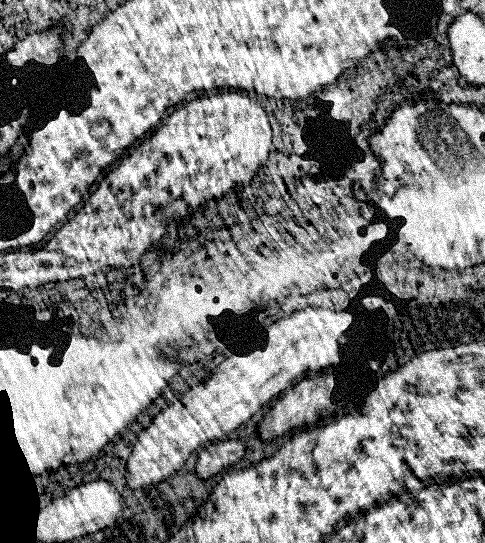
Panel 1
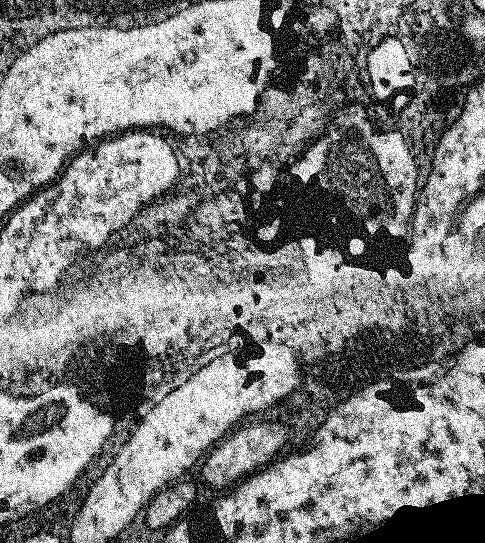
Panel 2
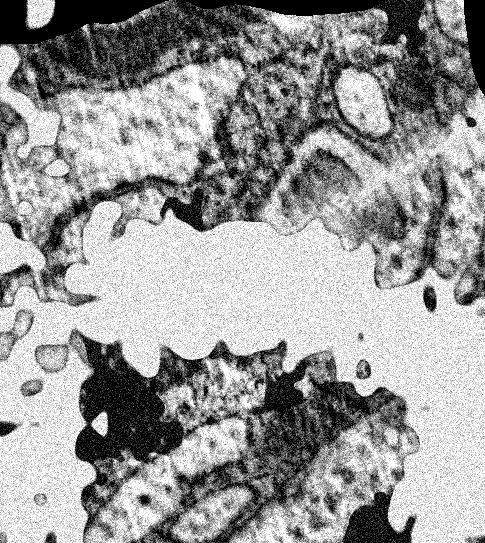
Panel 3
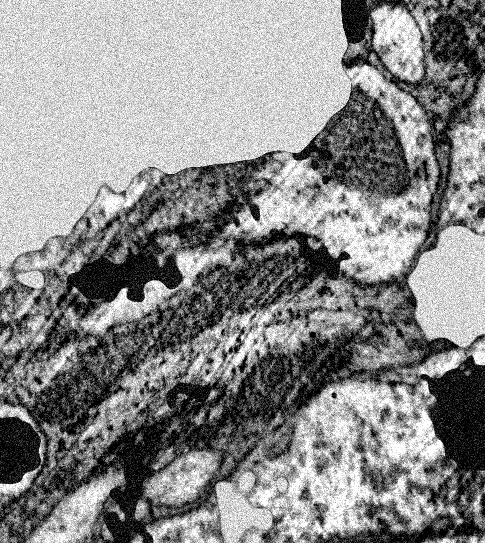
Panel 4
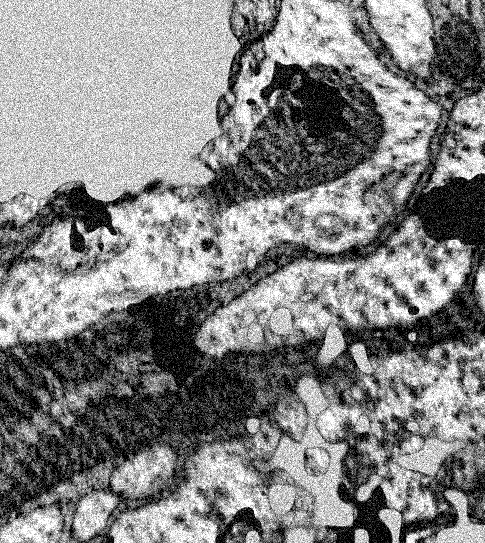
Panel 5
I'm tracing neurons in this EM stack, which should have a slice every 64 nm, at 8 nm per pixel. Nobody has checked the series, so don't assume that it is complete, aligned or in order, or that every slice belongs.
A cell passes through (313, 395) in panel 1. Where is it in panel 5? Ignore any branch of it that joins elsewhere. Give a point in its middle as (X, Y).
(147, 474)

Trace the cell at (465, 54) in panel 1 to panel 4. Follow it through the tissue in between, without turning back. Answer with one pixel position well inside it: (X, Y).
(398, 43)

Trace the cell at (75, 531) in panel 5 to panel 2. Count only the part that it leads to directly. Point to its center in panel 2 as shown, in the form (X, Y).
(168, 505)

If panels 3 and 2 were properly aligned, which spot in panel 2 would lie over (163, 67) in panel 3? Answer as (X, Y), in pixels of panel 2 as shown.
(182, 2)

